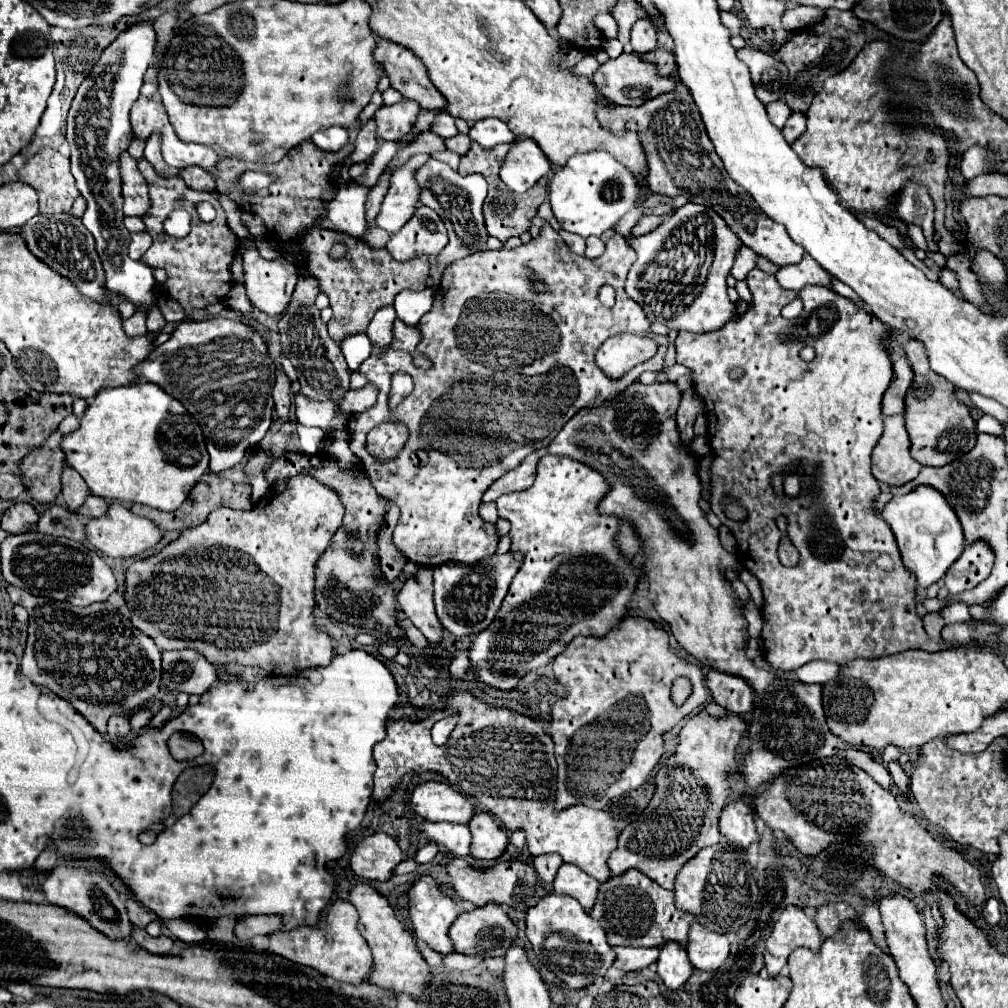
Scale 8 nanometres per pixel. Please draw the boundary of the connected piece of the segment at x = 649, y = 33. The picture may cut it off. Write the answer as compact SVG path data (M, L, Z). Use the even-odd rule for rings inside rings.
M638 20L632 28L632 48L636 54L644 54L656 48L656 30L650 20Z

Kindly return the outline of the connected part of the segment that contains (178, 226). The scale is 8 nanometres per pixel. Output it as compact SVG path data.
M172 210L164 220L164 232L172 238L184 238L190 234L190 214L186 210Z

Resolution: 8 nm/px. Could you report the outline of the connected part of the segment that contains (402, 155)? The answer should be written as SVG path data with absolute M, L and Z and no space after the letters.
M426 132L426 134L420 134L412 144L398 150L398 154L394 156L394 160L390 164L404 164L404 160L408 160L408 156L414 156L414 154L420 154L420 152L432 154L436 150L446 150L444 138L438 138L434 132Z

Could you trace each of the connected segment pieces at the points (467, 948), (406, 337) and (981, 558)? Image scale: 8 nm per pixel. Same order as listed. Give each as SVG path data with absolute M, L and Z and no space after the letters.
M488 904L484 908L474 908L472 912L460 914L450 928L450 936L456 952L476 958L494 958L506 954L506 950L518 936L518 928L498 904Z
M400 320L394 322L394 340L392 340L390 348L414 352L420 340L422 340L422 334L416 328L408 328L406 324L400 324Z
M978 542L964 548L960 560L948 568L944 576L944 586L950 594L960 594L964 590L970 590L978 586L982 580L988 578L988 572L992 570L992 550Z

